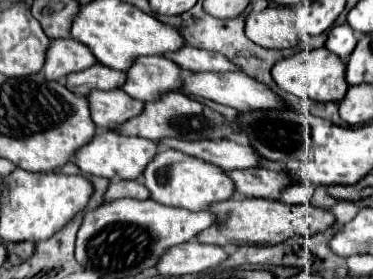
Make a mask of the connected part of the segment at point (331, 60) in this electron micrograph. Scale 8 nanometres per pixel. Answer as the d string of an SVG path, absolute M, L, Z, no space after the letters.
M325 47L313 49L313 51L301 51L289 59L281 59L277 65L273 65L273 81L279 89L297 95L297 97L309 97L311 101L341 101L347 91L345 81L345 61Z

